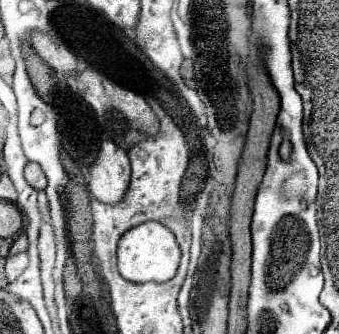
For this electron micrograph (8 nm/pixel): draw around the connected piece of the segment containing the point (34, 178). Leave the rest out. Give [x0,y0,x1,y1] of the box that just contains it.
[25,163,47,189]

